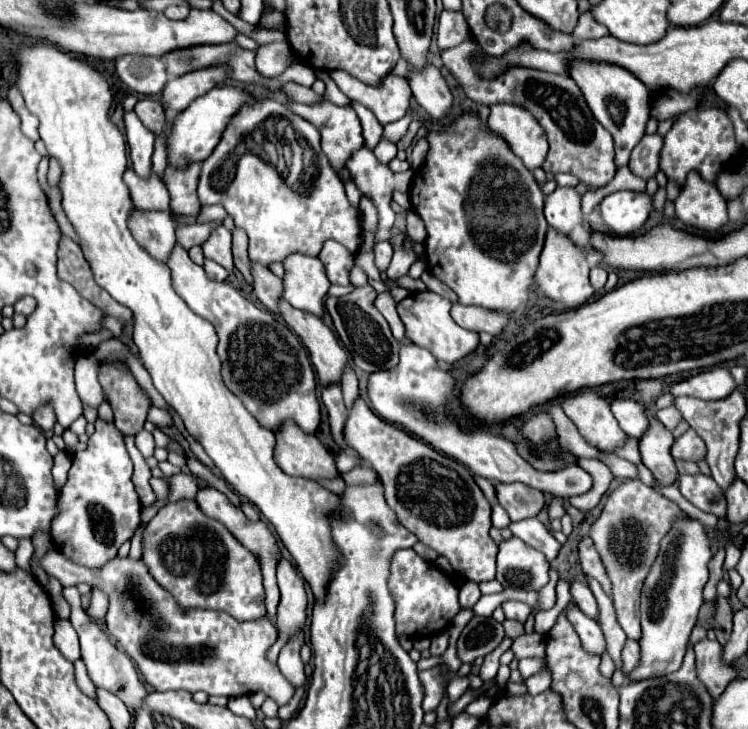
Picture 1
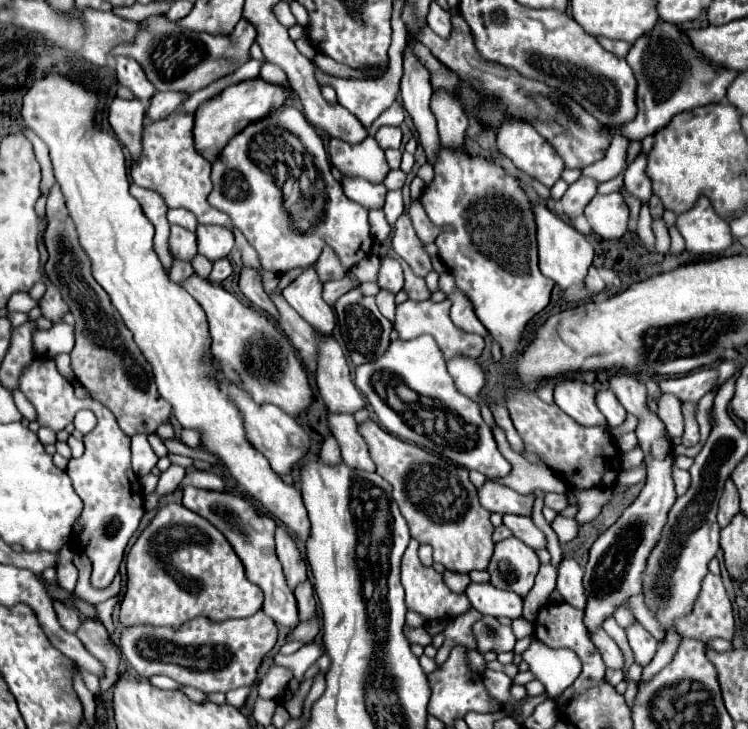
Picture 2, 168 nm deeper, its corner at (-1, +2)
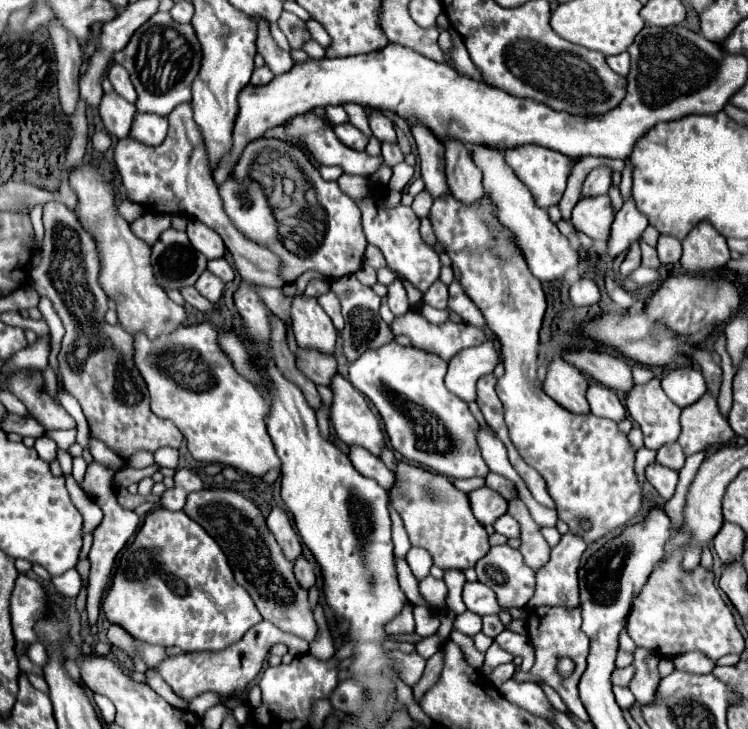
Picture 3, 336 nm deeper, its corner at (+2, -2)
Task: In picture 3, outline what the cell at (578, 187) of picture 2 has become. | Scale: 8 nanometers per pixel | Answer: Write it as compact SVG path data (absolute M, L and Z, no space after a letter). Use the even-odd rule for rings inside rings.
M598 166L586 176L582 196L606 194L610 190L610 184L612 184L612 170L608 166Z

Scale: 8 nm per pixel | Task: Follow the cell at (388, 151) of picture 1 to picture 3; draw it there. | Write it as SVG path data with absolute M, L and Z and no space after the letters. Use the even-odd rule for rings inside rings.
M364 108L368 114L368 124L372 128L372 134L380 140L380 142L394 142L396 140L396 132L392 122L376 108Z

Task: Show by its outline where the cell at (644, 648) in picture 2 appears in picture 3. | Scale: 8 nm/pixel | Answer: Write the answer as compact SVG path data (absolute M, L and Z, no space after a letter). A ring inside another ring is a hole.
M636 648L634 666L636 666L636 674L634 674L628 688L636 696L638 704L648 706L648 704L654 702L656 692L658 692L658 684L660 684L658 658L656 658L656 654L652 650Z

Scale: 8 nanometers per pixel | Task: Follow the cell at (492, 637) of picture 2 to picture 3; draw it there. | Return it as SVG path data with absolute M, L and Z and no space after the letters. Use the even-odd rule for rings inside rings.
M504 630L502 634L498 634L494 638L494 642L498 642L512 656L520 656L522 658L522 670L528 672L532 668L532 664L534 664L534 648L532 648L532 642L528 640L526 634L516 634L516 632Z

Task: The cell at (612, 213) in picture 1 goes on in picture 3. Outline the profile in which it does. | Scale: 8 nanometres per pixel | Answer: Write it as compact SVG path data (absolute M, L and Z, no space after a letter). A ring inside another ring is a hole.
M606 194L596 198L580 198L572 210L574 228L598 242L608 240L612 220L614 220L614 210Z

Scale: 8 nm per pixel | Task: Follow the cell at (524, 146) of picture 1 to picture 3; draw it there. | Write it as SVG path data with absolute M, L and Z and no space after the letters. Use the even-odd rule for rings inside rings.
M526 144L518 148L510 148L504 152L508 166L514 170L514 174L530 188L536 204L540 208L550 208L562 200L562 194L566 190L566 180L572 172L572 162L560 152L536 146L536 144Z

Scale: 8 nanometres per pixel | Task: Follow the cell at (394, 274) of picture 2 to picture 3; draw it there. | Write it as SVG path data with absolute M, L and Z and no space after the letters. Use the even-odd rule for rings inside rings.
M394 280L394 284L388 286L388 306L390 306L394 316L402 316L404 312L410 310L410 304L408 304L408 298L406 298L406 290L400 284L400 280Z

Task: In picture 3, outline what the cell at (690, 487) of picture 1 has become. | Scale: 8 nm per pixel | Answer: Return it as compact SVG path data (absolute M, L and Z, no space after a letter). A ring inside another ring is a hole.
M652 462L652 464L646 466L644 476L658 490L658 494L664 500L670 500L672 498L672 494L676 490L676 484L678 484L678 472L676 470L670 470L670 468L664 468L658 462Z

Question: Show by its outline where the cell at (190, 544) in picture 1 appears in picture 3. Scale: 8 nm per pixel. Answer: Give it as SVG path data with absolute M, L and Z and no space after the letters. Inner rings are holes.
M154 508L146 514L136 538L124 550L116 566L112 584L102 600L102 608L106 618L124 628L132 638L164 648L176 646L184 652L224 650L262 620L250 594L234 582L234 574L218 542L182 510L172 512L166 508Z

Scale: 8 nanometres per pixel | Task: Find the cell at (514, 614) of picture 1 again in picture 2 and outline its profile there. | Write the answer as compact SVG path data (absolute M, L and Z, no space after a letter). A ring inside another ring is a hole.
M473 584L467 588L467 598L471 600L473 608L481 614L489 616L507 616L507 618L519 618L523 610L521 596L515 596L515 592L499 590L491 584Z

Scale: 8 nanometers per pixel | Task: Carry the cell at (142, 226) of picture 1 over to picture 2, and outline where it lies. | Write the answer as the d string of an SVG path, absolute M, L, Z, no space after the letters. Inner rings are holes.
M173 258L171 272L169 272L169 276L171 276L173 282L181 284L181 280L185 280L185 278L191 276L191 274L193 274L193 266L191 266L189 262L185 262L185 260L175 260L175 258Z

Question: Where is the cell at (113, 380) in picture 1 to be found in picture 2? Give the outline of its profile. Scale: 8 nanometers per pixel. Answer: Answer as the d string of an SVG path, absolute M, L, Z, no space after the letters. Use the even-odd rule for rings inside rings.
M53 184L47 196L47 220L49 224L45 230L45 246L49 250L49 260L45 270L47 276L61 288L61 294L77 320L75 348L71 352L75 378L87 390L91 390L93 400L101 402L115 414L119 428L127 436L133 436L137 432L153 434L161 422L171 418L171 404L159 396L151 366L139 352L139 346L135 344L131 332L113 318L115 308L111 306L107 292L103 288L95 288L99 284L91 276L89 258L79 246L73 220L67 214L65 200L57 184Z

